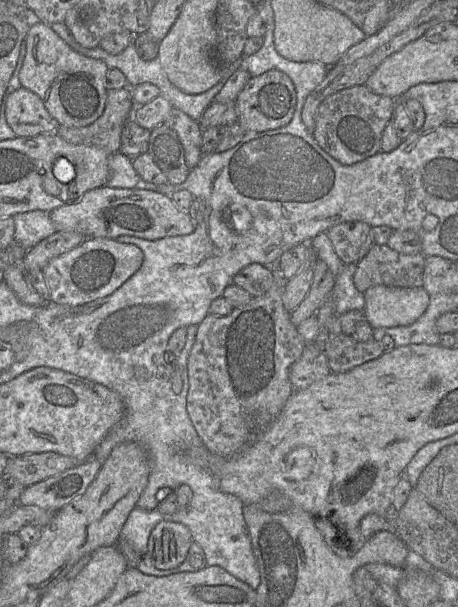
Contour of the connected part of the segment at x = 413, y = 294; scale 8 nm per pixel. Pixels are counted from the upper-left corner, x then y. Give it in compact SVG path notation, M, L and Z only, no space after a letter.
M377 285L368 288L363 295L363 314L373 329L410 325L429 305L429 294L422 287Z

